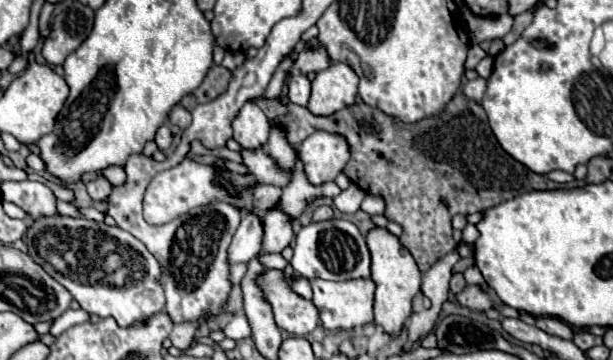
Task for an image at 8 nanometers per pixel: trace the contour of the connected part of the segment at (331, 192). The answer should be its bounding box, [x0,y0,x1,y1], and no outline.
[279,159,341,219]

